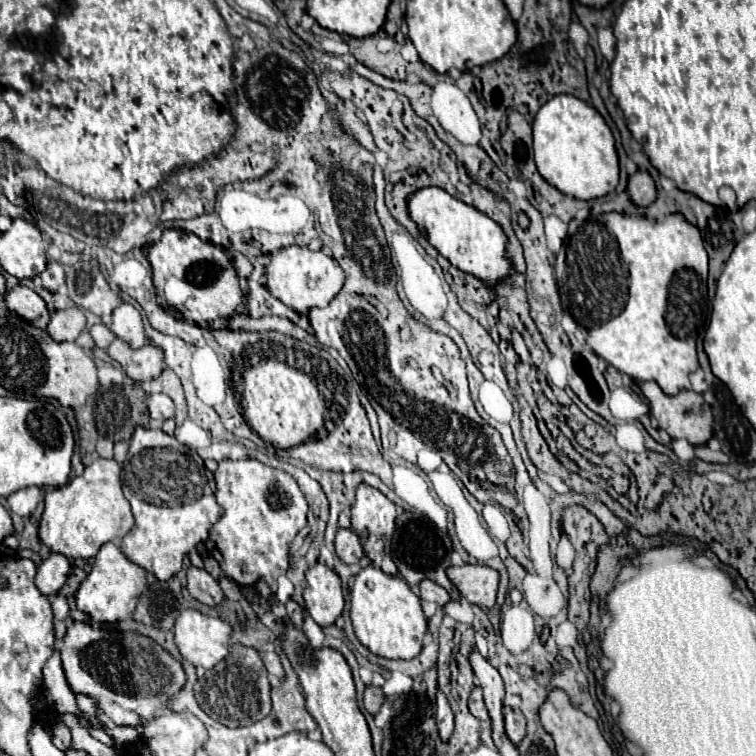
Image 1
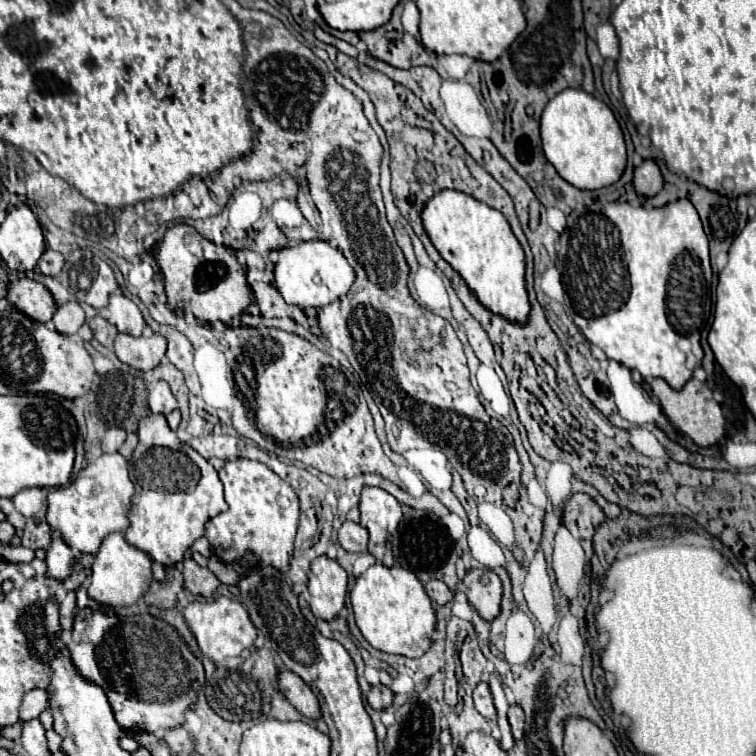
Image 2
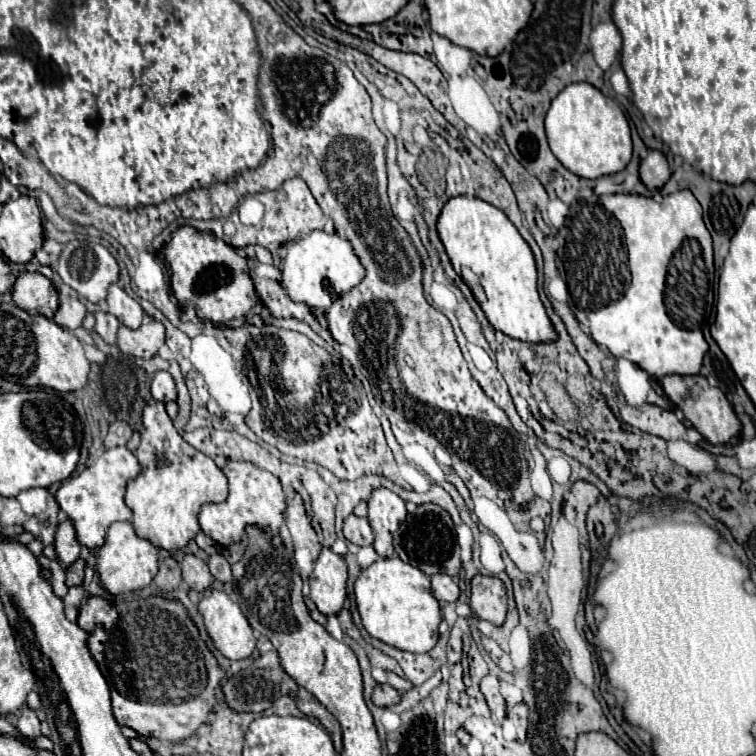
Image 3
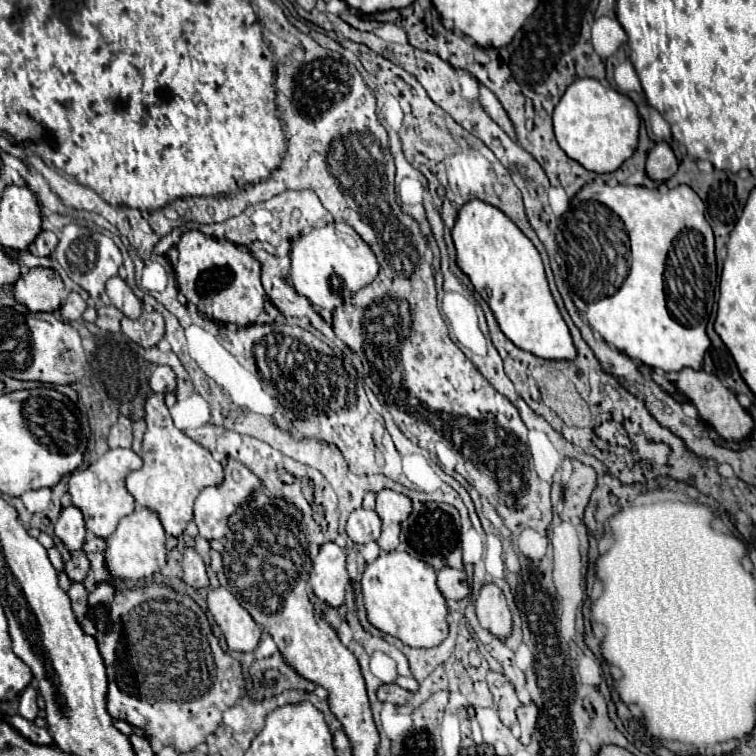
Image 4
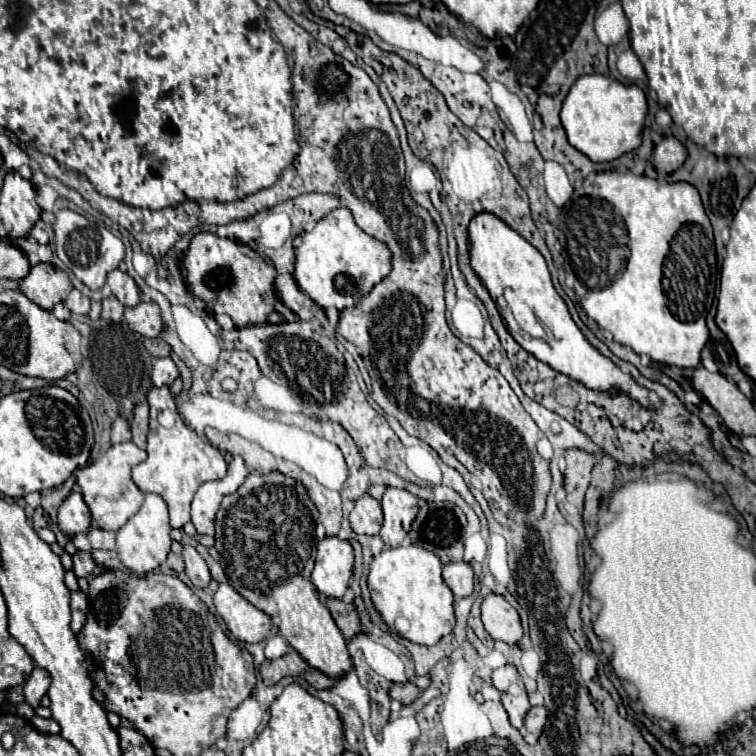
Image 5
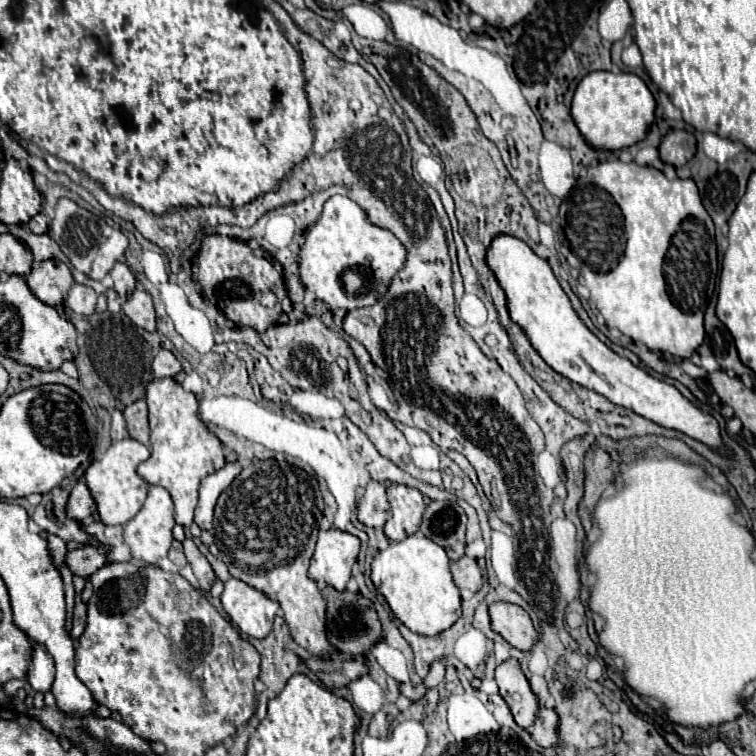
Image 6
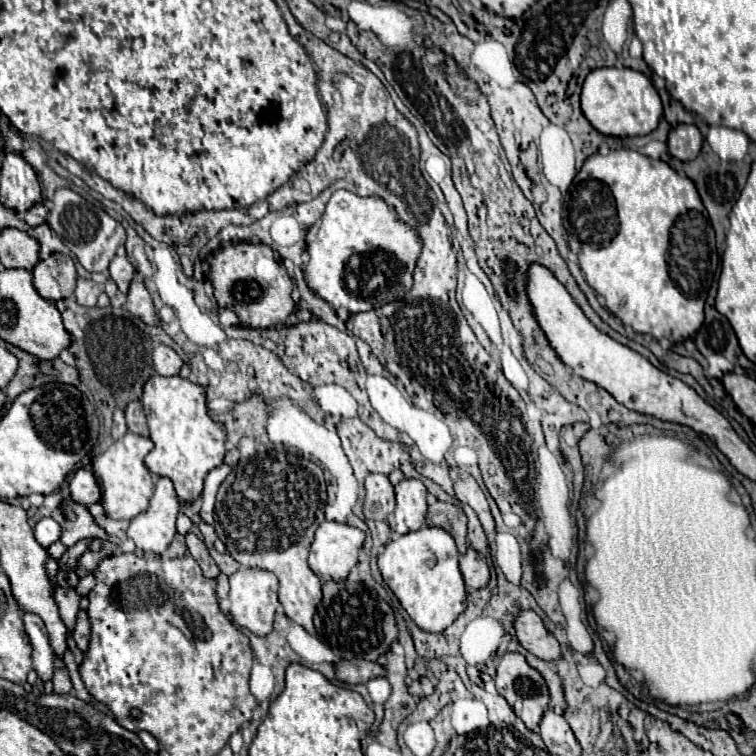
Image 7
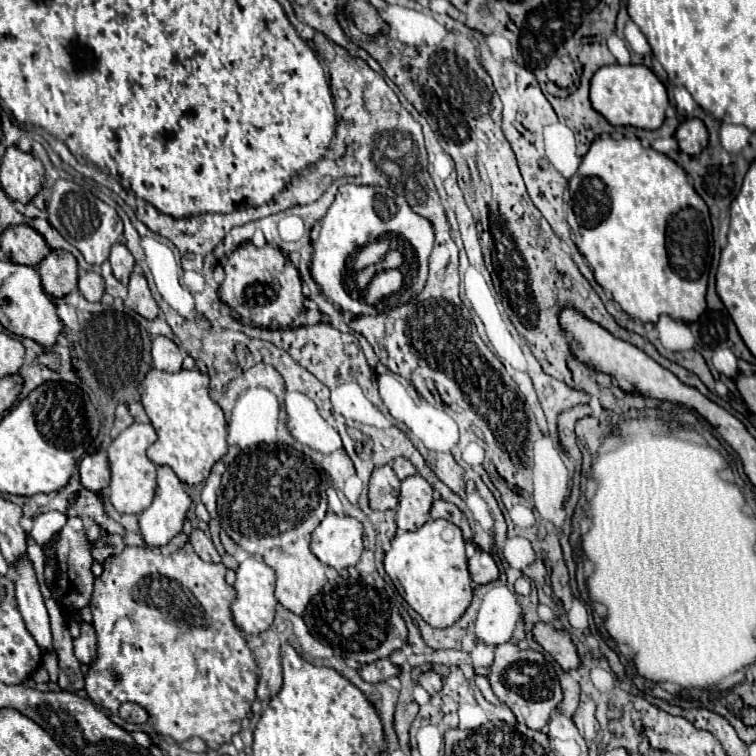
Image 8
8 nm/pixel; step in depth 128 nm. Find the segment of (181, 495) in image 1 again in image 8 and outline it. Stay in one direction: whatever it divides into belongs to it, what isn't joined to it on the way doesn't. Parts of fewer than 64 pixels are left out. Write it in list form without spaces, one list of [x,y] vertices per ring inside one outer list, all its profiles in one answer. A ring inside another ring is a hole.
[[[152,368],[138,386],[138,392],[142,396],[142,406],[144,406],[146,414],[150,416],[150,422],[156,428],[156,434],[158,434],[158,440],[148,448],[148,458],[158,466],[162,466],[162,464],[170,466],[178,474],[178,478],[186,484],[204,482],[206,476],[210,474],[212,466],[228,450],[226,418],[224,418],[222,408],[208,394],[208,380],[210,380],[208,374],[204,374],[196,368],[194,370],[180,370],[180,372],[174,372],[174,374]]]

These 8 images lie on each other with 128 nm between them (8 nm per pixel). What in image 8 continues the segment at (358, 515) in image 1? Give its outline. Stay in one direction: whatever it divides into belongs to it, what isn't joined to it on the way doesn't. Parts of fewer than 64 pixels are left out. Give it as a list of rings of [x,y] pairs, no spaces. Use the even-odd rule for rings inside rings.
[[[420,474],[408,476],[402,482],[396,508],[396,524],[400,530],[416,530],[430,520],[432,494],[432,486]]]

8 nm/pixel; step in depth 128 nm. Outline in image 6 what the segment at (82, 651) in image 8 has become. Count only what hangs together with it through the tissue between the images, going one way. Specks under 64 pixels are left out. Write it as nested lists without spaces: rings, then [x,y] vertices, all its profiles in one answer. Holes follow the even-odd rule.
[[[78,598],[76,606],[74,606],[74,628],[72,628],[72,638],[78,640],[80,634],[84,632],[86,626],[86,604]]]

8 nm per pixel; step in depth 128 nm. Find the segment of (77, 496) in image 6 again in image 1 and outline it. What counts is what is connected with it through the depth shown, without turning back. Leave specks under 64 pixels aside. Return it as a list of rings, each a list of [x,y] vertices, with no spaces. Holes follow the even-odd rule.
[[[52,552],[40,566],[36,574],[36,586],[42,594],[56,594],[70,574],[70,560],[66,556],[58,556]]]

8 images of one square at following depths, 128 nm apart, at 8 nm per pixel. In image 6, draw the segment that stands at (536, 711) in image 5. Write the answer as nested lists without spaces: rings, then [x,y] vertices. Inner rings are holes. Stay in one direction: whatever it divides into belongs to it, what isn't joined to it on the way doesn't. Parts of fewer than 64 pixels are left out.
[[[540,708],[536,722],[530,728],[530,734],[542,748],[558,744],[558,714],[554,710]]]

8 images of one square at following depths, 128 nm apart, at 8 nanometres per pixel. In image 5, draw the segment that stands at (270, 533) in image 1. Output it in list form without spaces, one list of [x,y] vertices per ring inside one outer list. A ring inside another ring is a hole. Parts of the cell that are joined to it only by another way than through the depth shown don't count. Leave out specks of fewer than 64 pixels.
[[[234,456],[228,464],[228,474],[220,480],[204,482],[194,500],[192,500],[192,524],[196,526],[198,534],[210,534],[214,536],[214,516],[220,508],[220,502],[226,494],[232,494],[238,490],[238,486],[248,476],[248,466],[240,456]]]

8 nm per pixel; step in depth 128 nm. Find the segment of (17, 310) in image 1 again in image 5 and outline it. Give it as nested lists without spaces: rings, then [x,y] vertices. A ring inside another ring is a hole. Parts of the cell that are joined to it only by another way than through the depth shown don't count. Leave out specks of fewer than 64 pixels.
[[[40,262],[30,268],[26,278],[20,280],[20,290],[40,308],[52,310],[58,302],[66,300],[72,290],[72,282],[66,270]]]

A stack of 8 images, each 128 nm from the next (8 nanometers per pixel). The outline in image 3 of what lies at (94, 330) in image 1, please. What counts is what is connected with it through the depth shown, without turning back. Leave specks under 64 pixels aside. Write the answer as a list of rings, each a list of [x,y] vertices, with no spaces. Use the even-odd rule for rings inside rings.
[[[96,312],[96,332],[108,342],[116,344],[116,332],[118,332],[118,318],[108,314],[108,312]]]

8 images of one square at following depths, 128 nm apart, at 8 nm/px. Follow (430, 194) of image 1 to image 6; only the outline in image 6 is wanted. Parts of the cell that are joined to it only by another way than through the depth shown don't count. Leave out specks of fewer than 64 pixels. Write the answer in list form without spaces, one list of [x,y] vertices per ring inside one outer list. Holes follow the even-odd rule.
[[[500,234],[492,240],[492,246],[486,254],[486,262],[490,270],[496,274],[502,290],[506,292],[512,320],[524,328],[532,346],[540,352],[544,362],[550,364],[558,374],[606,396],[610,402],[622,408],[634,410],[636,414],[664,428],[682,430],[684,434],[696,438],[698,442],[706,444],[718,454],[732,458],[732,452],[722,442],[718,420],[710,414],[704,414],[698,406],[684,398],[676,386],[650,376],[646,370],[634,366],[628,358],[616,354],[602,340],[598,340],[578,318],[566,292],[558,284],[550,264],[536,256],[528,244],[514,236]]]

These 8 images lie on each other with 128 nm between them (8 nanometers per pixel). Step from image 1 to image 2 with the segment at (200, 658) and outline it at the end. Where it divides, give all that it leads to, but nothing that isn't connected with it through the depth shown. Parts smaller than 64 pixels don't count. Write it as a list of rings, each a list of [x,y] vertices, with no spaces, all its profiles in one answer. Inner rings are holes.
[[[220,596],[212,602],[192,602],[184,608],[184,618],[192,628],[200,650],[216,664],[224,662],[226,658],[234,658],[242,654],[242,650],[250,648],[256,640],[256,628],[246,608],[238,600],[232,600],[228,596]]]

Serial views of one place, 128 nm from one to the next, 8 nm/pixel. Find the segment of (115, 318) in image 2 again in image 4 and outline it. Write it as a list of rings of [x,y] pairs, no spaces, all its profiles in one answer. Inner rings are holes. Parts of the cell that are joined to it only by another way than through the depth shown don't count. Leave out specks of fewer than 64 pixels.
[[[112,276],[106,282],[106,294],[110,298],[110,302],[128,318],[138,318],[142,314],[142,302],[136,298],[136,294],[132,292],[132,288],[120,278],[120,276]]]

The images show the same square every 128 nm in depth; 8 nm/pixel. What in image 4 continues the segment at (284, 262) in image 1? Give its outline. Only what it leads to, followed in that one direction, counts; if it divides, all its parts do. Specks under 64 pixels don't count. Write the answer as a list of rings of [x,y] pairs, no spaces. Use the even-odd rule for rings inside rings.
[[[332,222],[322,228],[314,228],[308,234],[292,240],[290,258],[290,278],[296,292],[306,296],[316,308],[326,310],[334,310],[338,304],[344,302],[346,296],[356,294],[380,272],[380,264],[372,248],[346,222]]]

